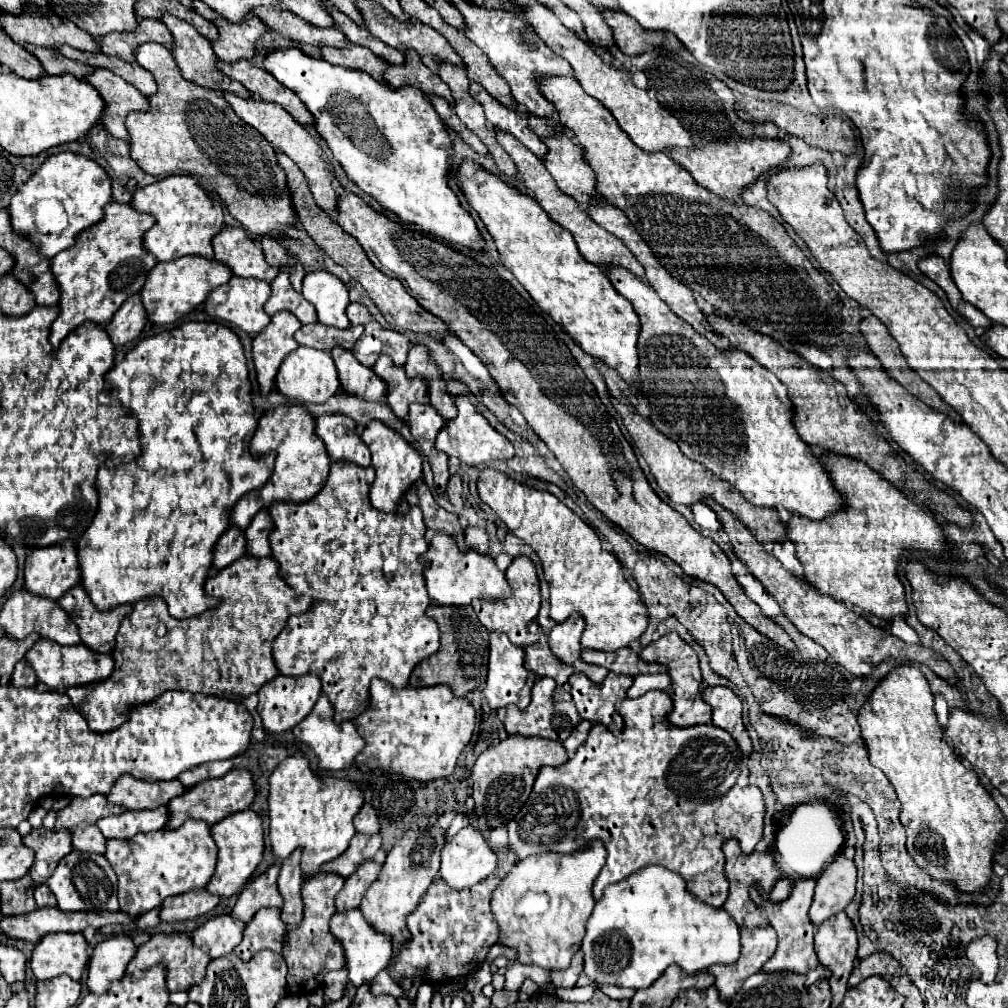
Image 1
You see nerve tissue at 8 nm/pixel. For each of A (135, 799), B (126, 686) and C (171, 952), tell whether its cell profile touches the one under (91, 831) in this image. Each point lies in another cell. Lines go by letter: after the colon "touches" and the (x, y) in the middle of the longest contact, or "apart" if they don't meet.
A: apart
B: apart
C: apart

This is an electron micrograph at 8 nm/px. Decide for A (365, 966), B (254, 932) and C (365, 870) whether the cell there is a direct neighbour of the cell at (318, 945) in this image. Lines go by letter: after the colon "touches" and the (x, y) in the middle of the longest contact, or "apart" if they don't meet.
A: touches (337, 939)
B: touches (286, 941)
C: touches (337, 893)

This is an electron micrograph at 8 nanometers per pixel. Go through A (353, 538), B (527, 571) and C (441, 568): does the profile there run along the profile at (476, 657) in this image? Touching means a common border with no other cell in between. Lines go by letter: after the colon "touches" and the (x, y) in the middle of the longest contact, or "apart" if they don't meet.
A: touches (433, 653)
B: touches (478, 619)
C: touches (451, 605)

